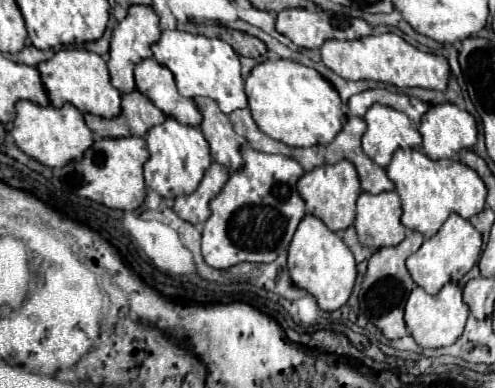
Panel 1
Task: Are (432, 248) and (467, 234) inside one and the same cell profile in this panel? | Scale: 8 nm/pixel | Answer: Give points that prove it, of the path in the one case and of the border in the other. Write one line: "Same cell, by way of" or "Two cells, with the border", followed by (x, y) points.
Same cell, by way of (452, 246)

